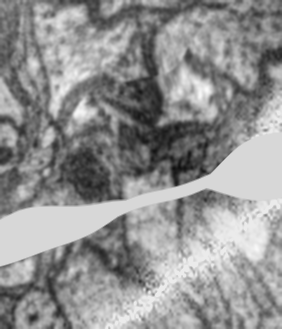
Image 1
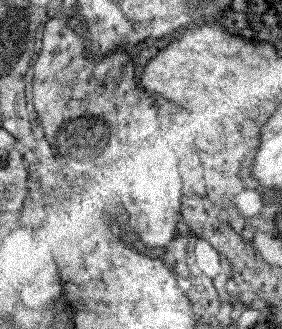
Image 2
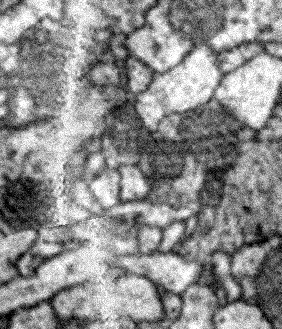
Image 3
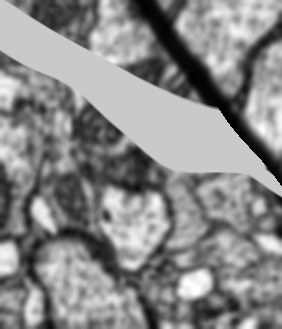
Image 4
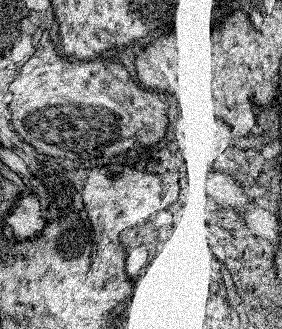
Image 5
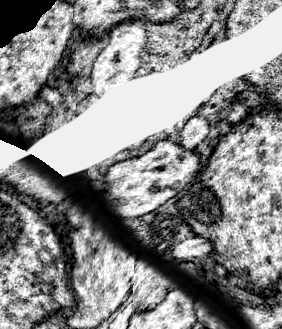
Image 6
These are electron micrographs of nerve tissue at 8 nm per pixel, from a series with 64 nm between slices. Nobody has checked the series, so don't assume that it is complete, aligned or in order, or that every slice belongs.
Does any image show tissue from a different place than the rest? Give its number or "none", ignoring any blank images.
3

